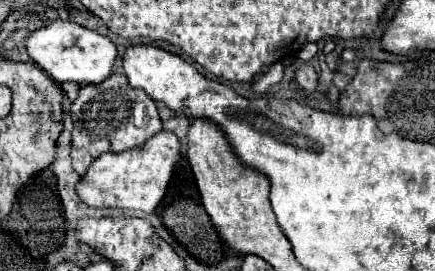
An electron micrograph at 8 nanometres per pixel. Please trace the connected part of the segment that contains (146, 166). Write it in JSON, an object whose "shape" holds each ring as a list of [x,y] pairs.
{"shape":[[[159,132],[139,148],[131,148],[119,154],[107,152],[95,158],[87,174],[81,176],[81,180],[77,182],[75,192],[79,200],[83,200],[87,206],[93,208],[113,206],[139,212],[155,212],[157,204],[163,200],[167,192],[167,184],[173,176],[173,168],[179,158],[181,154],[177,136],[173,132]]]}

